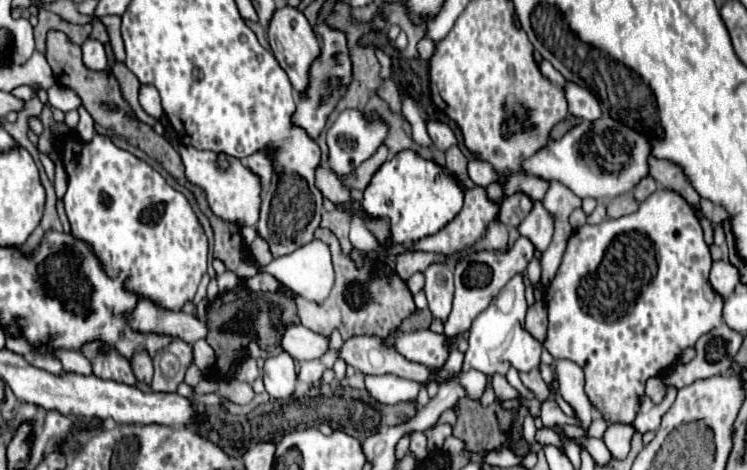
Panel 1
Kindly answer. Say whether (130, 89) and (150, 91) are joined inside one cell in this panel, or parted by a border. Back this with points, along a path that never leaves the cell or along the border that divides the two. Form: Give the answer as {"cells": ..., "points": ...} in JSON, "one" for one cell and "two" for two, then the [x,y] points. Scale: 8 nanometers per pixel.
{"cells":"two","points":[[142,84],[139,93],[140,106],[142,106],[142,110],[146,114],[159,121]]}

